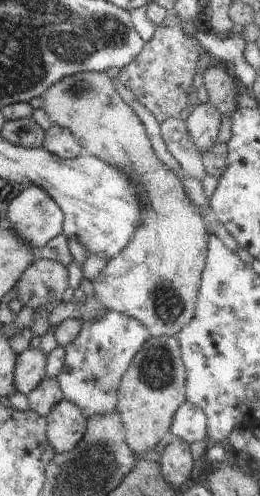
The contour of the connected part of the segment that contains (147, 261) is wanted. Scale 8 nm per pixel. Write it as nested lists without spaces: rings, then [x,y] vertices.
[[[83,72],[64,78],[40,95],[42,110],[53,125],[66,128],[74,138],[102,162],[122,170],[135,186],[143,202],[141,222],[123,252],[107,262],[98,278],[92,279],[94,297],[106,310],[134,318],[148,332],[149,337],[175,337],[194,317],[201,275],[207,258],[207,239],[210,234],[196,206],[185,193],[182,181],[168,169],[154,153],[144,124],[134,110],[120,98],[114,77],[109,72]]]

